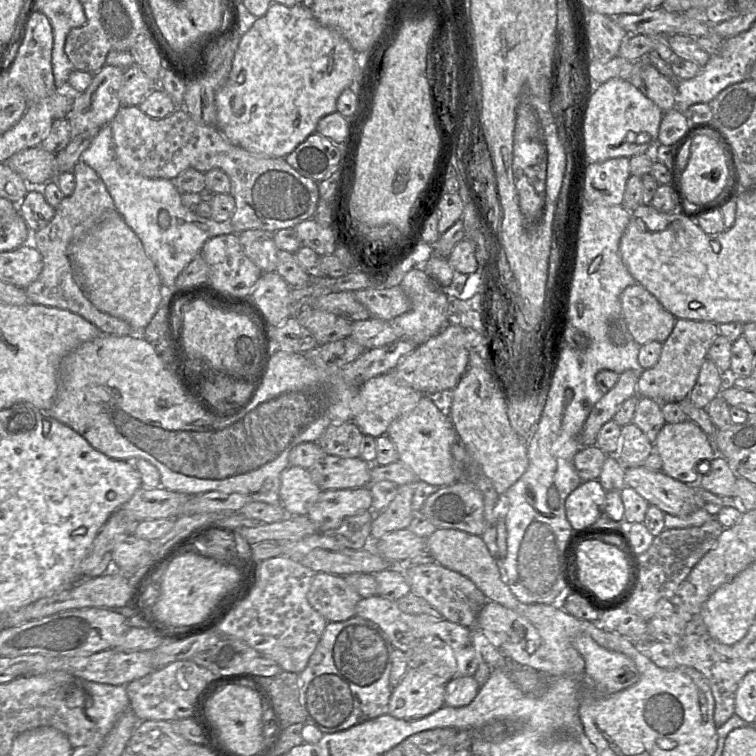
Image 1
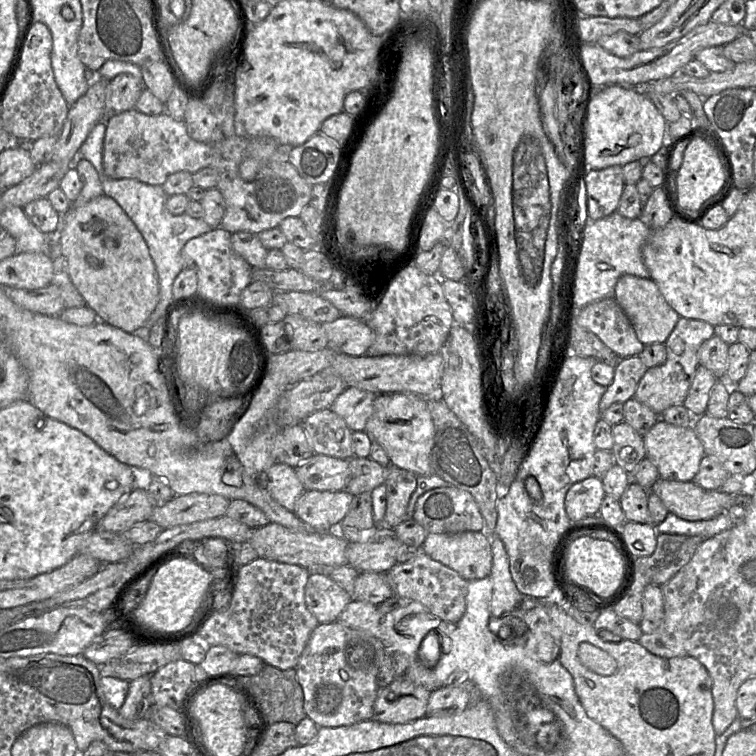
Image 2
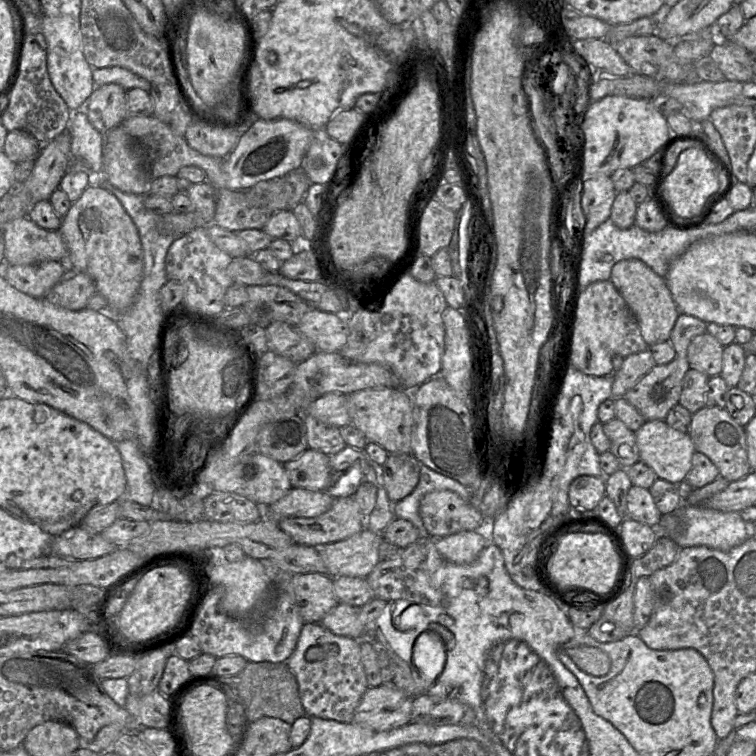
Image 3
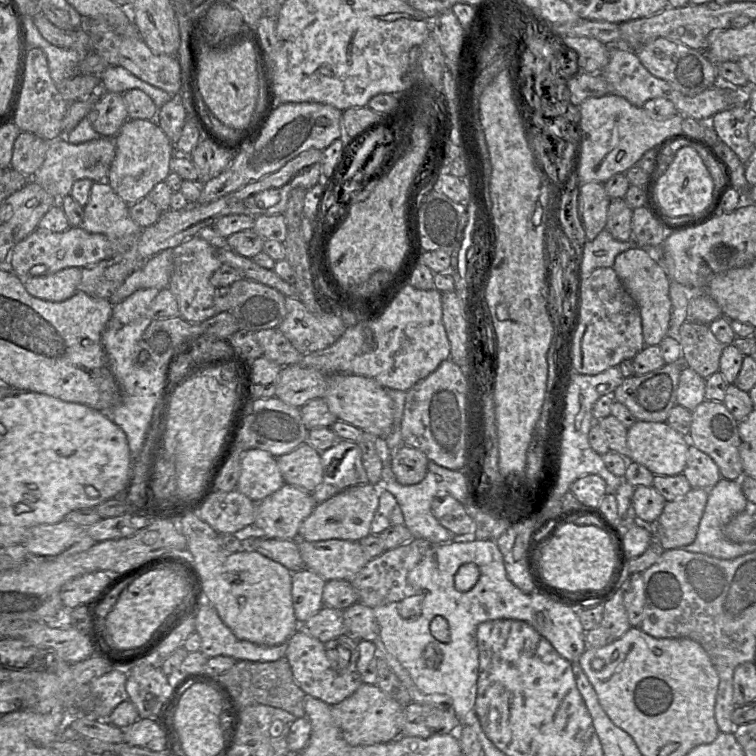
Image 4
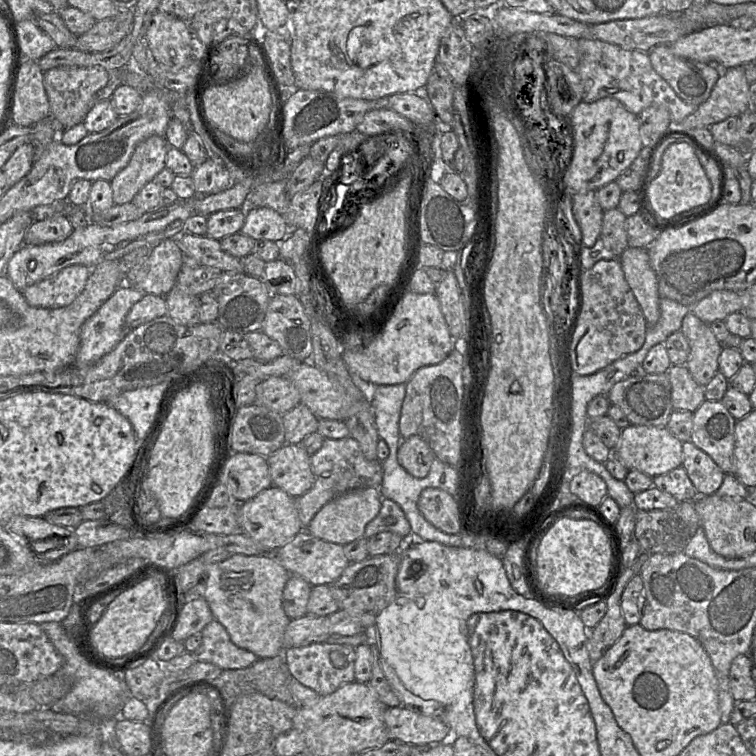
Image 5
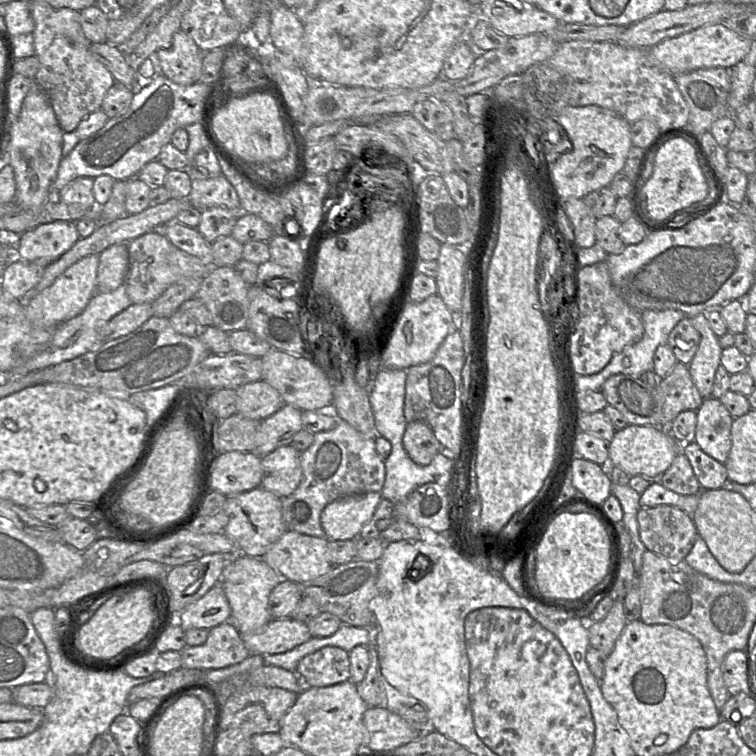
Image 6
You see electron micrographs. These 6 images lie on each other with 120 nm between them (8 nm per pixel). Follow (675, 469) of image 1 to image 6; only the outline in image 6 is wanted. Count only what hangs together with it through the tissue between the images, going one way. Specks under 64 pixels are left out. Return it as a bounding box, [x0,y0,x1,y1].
[608,425,680,481]

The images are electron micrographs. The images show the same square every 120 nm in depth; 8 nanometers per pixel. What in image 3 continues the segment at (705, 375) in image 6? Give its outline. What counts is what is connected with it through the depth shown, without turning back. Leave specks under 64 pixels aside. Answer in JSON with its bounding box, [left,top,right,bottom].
[687,332,724,377]

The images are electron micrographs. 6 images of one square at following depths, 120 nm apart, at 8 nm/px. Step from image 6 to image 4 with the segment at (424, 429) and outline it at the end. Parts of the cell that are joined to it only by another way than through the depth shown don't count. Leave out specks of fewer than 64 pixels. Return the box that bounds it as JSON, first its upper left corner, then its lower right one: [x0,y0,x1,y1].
[391,445,429,485]

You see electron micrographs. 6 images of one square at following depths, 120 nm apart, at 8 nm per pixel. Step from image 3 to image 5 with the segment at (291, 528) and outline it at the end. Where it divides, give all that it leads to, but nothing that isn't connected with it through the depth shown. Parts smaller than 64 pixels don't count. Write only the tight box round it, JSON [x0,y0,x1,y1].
[306,487,382,546]

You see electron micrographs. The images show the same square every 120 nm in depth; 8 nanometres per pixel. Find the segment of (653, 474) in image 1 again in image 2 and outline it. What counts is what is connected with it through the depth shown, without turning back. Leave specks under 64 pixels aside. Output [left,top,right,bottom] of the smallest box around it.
[649,478,733,521]

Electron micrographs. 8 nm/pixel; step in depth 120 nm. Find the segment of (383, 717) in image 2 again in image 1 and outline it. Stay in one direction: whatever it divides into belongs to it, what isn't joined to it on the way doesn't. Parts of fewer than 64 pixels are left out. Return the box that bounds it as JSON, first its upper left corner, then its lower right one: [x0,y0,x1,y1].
[388,668,447,719]

